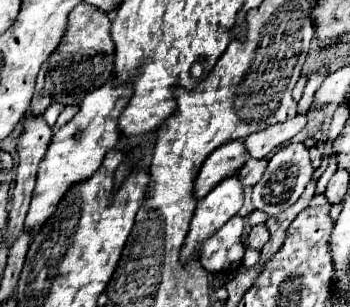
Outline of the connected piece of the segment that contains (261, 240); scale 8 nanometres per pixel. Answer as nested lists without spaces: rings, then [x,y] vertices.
[[[256,225],[250,229],[250,235],[244,241],[246,249],[262,249],[268,243],[268,229],[264,225]]]

